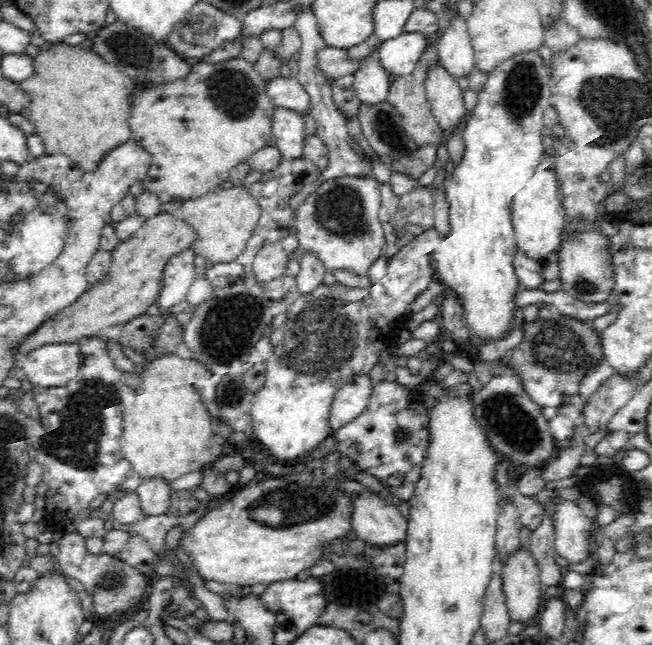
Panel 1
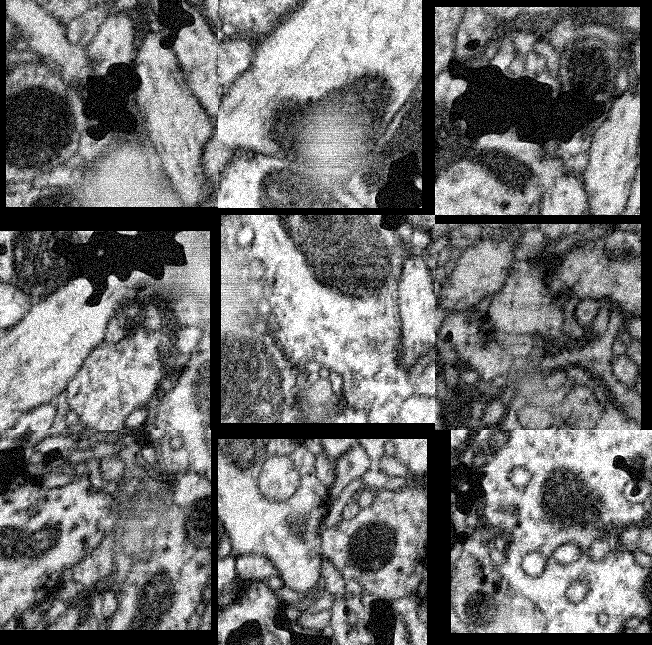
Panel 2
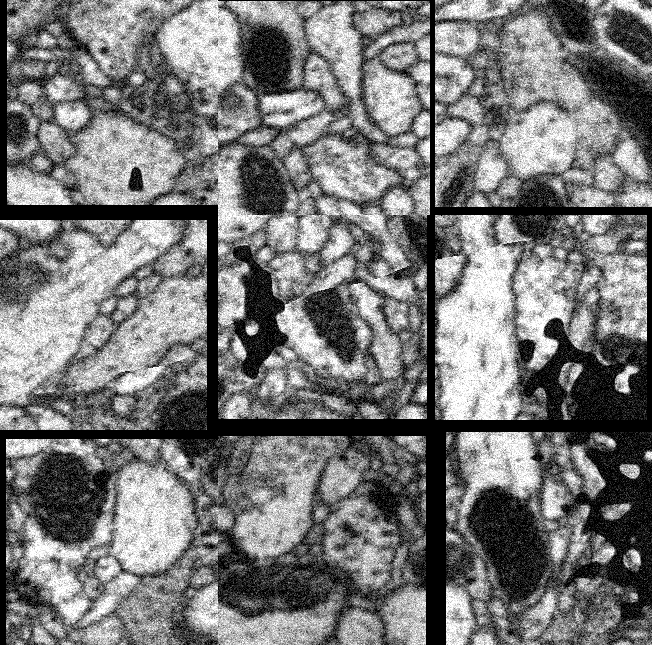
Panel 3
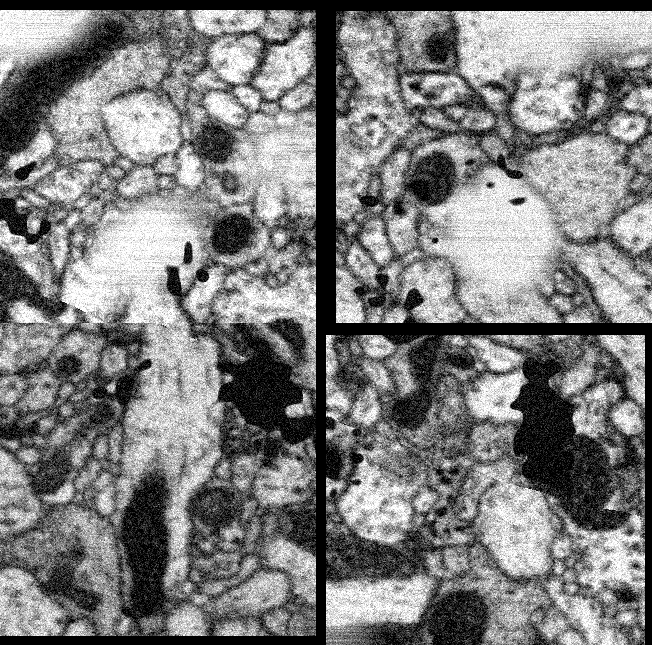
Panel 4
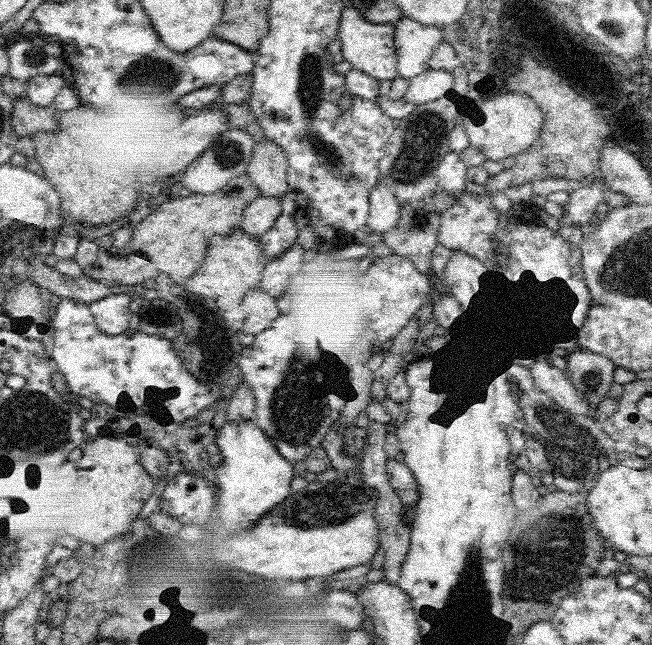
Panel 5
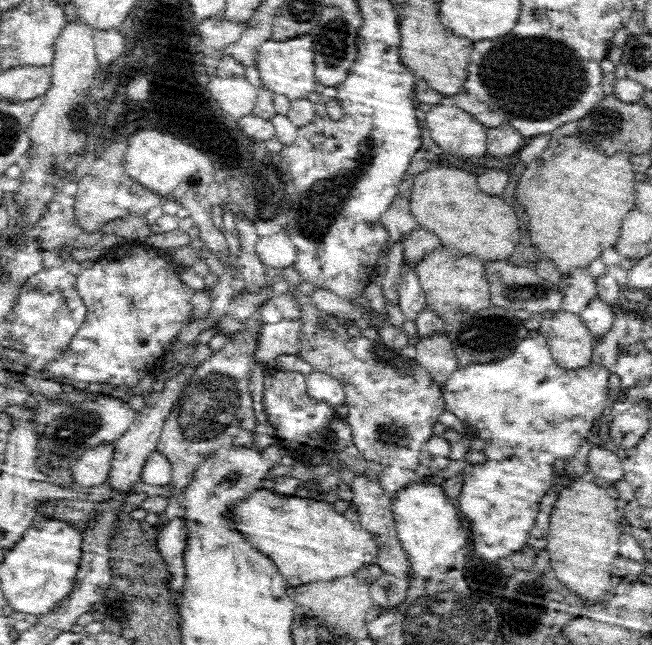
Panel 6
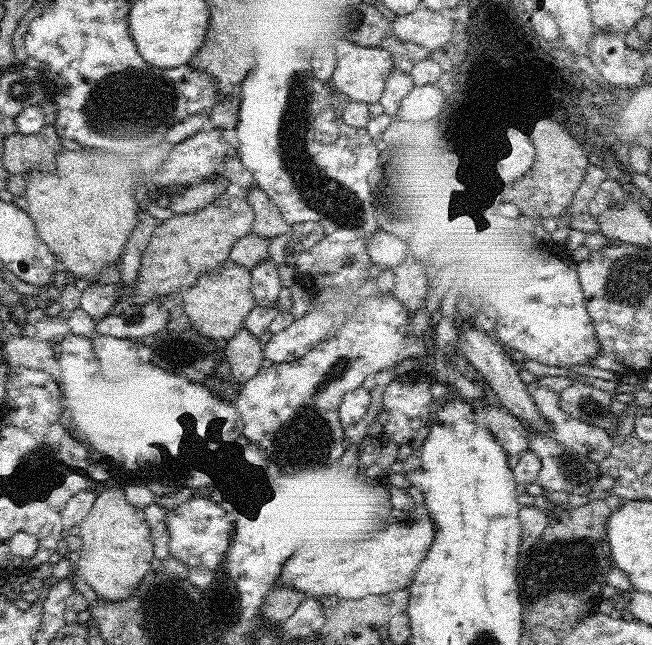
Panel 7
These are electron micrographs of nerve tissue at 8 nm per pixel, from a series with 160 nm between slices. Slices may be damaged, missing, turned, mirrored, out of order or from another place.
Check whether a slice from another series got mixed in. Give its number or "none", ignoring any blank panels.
2

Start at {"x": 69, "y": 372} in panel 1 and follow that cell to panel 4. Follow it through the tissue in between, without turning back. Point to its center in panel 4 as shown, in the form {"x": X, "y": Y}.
{"x": 625, "y": 416}

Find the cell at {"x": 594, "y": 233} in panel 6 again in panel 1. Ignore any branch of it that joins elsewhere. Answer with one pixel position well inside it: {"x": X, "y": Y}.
{"x": 79, "y": 106}

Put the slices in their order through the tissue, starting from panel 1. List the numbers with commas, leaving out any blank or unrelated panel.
1, 3, 4, 5, 7, 6

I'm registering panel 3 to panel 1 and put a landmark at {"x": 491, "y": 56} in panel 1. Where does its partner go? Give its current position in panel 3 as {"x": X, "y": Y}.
{"x": 523, "y": 155}

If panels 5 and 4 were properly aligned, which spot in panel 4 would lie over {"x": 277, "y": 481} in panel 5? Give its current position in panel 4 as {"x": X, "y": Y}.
{"x": 350, "y": 524}

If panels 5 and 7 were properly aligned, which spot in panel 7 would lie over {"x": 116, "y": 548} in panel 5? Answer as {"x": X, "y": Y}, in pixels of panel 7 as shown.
{"x": 128, "y": 584}

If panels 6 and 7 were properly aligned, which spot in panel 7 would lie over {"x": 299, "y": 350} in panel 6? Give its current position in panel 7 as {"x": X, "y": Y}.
{"x": 382, "y": 358}

